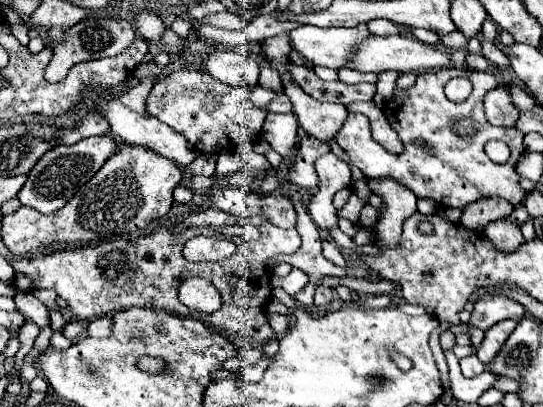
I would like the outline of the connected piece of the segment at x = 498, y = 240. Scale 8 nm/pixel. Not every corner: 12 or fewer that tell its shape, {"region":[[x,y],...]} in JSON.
{"region":[[510,219],[488,223],[484,233],[502,251],[524,239]]}

